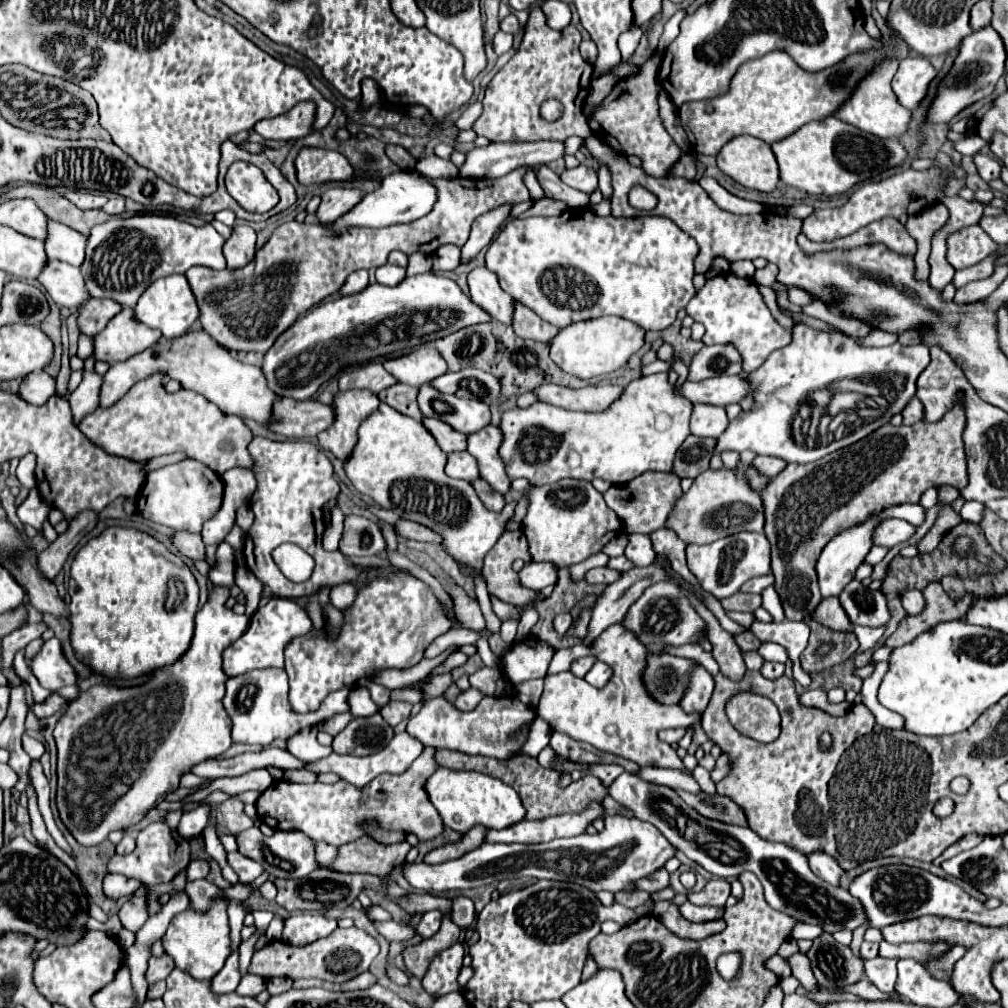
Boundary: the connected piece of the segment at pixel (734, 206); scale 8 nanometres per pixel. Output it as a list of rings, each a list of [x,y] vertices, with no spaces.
[[[701,177],[699,179],[699,185],[709,193],[709,197],[725,211],[729,213],[735,213],[735,215],[753,215],[753,213],[759,213],[763,211],[763,205],[757,203],[757,201],[747,201],[747,199],[741,199],[741,197],[735,197],[731,195],[727,189],[723,189],[713,177]]]

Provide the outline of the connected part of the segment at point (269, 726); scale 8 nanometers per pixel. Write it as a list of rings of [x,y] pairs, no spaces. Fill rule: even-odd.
[[[261,669],[261,671],[253,671],[253,673],[245,673],[241,677],[229,679],[227,691],[223,697],[223,707],[233,723],[233,727],[231,727],[233,743],[249,743],[249,745],[267,747],[277,739],[287,741],[289,737],[299,733],[299,729],[313,727],[325,719],[331,719],[339,713],[349,711],[349,707],[345,707],[349,689],[339,689],[337,693],[331,693],[323,701],[323,705],[317,713],[305,713],[305,715],[289,713],[287,693],[289,693],[289,685],[287,685],[287,677],[285,677],[283,669]]]

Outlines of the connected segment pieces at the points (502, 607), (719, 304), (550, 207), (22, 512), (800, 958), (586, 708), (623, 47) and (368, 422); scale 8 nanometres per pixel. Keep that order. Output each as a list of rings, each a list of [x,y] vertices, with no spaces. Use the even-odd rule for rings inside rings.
[[[493,597],[493,611],[497,613],[497,617],[501,617],[501,621],[515,619],[515,617],[519,621],[519,611],[513,605],[505,605],[503,601],[497,601],[497,597]]]
[[[723,273],[707,281],[705,287],[687,303],[685,311],[693,317],[693,321],[705,325],[705,335],[701,339],[703,345],[733,345],[739,351],[743,359],[743,373],[747,375],[759,369],[769,353],[789,345],[793,335],[793,329],[785,329],[775,321],[755,283],[733,277],[733,273]]]
[[[539,199],[529,211],[525,211],[521,217],[535,217],[535,215],[543,215],[543,217],[555,217],[561,215],[567,209],[567,203],[557,201],[557,199]]]
[[[31,489],[27,499],[17,507],[17,517],[23,525],[33,525],[35,529],[43,529],[43,521],[49,515],[49,505],[43,501],[43,497],[39,495],[39,489]]]
[[[795,953],[795,955],[791,955],[791,957],[787,959],[787,963],[789,963],[791,971],[793,971],[793,977],[797,977],[799,983],[801,983],[807,991],[817,993],[817,981],[815,981],[815,977],[813,977],[813,973],[811,973],[809,959],[807,959],[803,953]]]
[[[621,623],[611,625],[601,637],[591,645],[573,645],[559,649],[561,655],[585,655],[597,653],[599,661],[605,661],[613,667],[613,681],[603,689],[591,687],[585,679],[575,677],[573,673],[559,673],[545,677],[545,691],[541,695],[537,715],[541,715],[553,731],[569,733],[573,739],[591,743],[599,751],[631,759],[643,767],[659,769],[679,769],[689,773],[683,761],[675,755],[673,747],[659,741],[657,733],[665,727],[687,727],[689,719],[701,719],[701,713],[685,713],[679,705],[657,705],[641,687],[641,661],[645,659],[647,649],[629,633]]]
[[[636,24],[619,37],[619,51],[621,51],[621,55],[623,55],[623,61],[629,59],[629,57],[635,53],[641,35],[643,35],[643,31],[641,31],[641,27]]]
[[[381,403],[379,409],[361,423],[357,443],[343,469],[359,493],[369,495],[385,509],[401,511],[407,519],[435,529],[445,537],[443,547],[449,555],[479,571],[483,557],[503,535],[505,523],[513,516],[515,503],[507,504],[501,513],[485,509],[467,481],[445,475],[445,457],[447,453],[439,449],[433,435],[419,421],[403,417],[403,413]],[[397,483],[401,483],[401,507],[393,497],[393,487]]]

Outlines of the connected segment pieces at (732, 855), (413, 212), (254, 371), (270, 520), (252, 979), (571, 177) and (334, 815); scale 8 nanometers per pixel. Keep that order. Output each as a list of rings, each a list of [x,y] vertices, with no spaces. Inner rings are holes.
[[[631,773],[619,775],[615,783],[609,787],[609,795],[619,805],[633,809],[633,813],[637,813],[637,819],[655,825],[675,849],[683,851],[691,861],[699,863],[711,875],[729,879],[739,877],[743,871],[755,873],[763,885],[765,901],[775,911],[787,913],[811,925],[819,925],[827,933],[835,933],[841,929],[853,931],[869,923],[865,909],[861,901],[857,901],[857,897],[853,897],[843,887],[821,881],[809,869],[805,853],[789,845],[761,839],[755,831],[747,827],[725,825],[713,819],[705,819],[693,807],[685,805],[685,801],[681,801],[681,797],[677,797],[673,789],[643,781],[641,777]]]
[[[397,171],[383,179],[381,187],[373,193],[369,193],[355,209],[351,209],[345,217],[337,219],[333,223],[333,231],[343,231],[347,227],[387,227],[397,223],[413,223],[419,217],[427,215],[437,201],[437,189],[435,185],[419,175],[417,171]]]
[[[193,329],[177,339],[161,337],[157,345],[129,357],[127,361],[113,363],[103,377],[101,407],[115,405],[135,383],[151,377],[153,373],[165,373],[169,379],[179,381],[183,389],[197,391],[207,401],[217,403],[225,413],[251,417],[261,425],[267,425],[269,421],[273,421],[271,409],[273,409],[275,393],[267,389],[263,371],[259,367],[233,359],[227,349],[223,349],[217,341],[213,341],[213,337],[209,337],[209,333],[193,331]]]
[[[255,437],[251,443],[249,443],[249,453],[251,457],[255,459],[255,477],[257,477],[257,491],[253,493],[251,497],[251,509],[255,513],[255,523],[253,527],[249,529],[247,535],[249,539],[245,539],[243,547],[243,555],[246,565],[254,573],[255,577],[259,577],[275,595],[279,597],[303,597],[303,595],[313,595],[317,593],[317,589],[321,587],[333,587],[333,585],[339,585],[339,583],[347,583],[347,581],[353,581],[361,567],[355,567],[347,561],[347,557],[339,551],[333,551],[333,553],[327,553],[321,545],[321,539],[323,539],[323,531],[325,531],[325,523],[323,523],[323,511],[321,507],[339,495],[339,483],[335,481],[335,475],[333,475],[333,465],[331,461],[325,457],[325,453],[321,449],[317,449],[315,445],[307,443],[307,441],[285,441],[285,443],[279,443],[279,441],[269,441],[265,437]],[[281,543],[295,543],[299,545],[303,551],[307,551],[313,559],[315,559],[315,571],[311,575],[309,581],[303,581],[303,583],[293,583],[289,581],[281,571],[279,567],[273,563],[273,557],[271,557],[271,549],[275,549],[277,545]]]
[[[243,975],[239,987],[237,987],[237,993],[239,995],[249,995],[249,997],[255,997],[257,993],[261,993],[265,989],[265,979],[257,977],[257,975]]]
[[[579,165],[575,169],[565,169],[561,175],[561,181],[577,191],[591,195],[597,189],[597,171],[591,167]]]
[[[423,749],[421,757],[413,761],[413,765],[401,775],[381,775],[375,777],[365,787],[349,785],[347,781],[337,781],[333,785],[325,783],[289,783],[275,781],[267,791],[257,799],[257,815],[271,829],[283,831],[303,831],[311,839],[325,841],[329,845],[345,845],[357,837],[363,837],[359,829],[359,821],[377,819],[383,829],[397,829],[405,833],[413,833],[419,839],[435,839],[443,831],[443,821],[437,809],[431,805],[423,785],[437,769],[433,759],[435,749]]]

